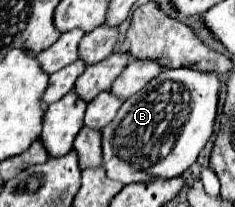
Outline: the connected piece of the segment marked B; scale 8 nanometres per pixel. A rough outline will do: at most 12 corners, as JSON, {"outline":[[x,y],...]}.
{"outline":[[163,70],[101,130],[121,184],[181,176],[213,134],[219,76]]}

